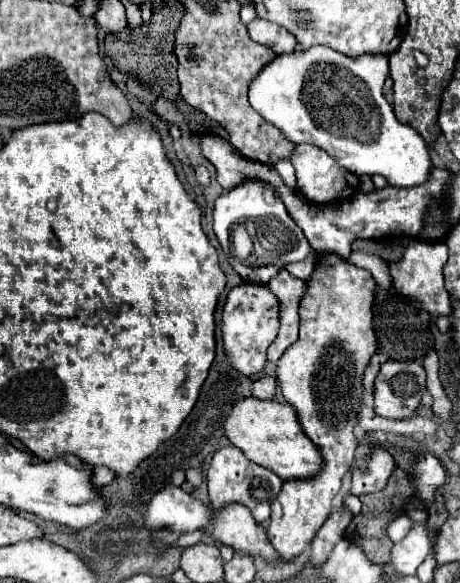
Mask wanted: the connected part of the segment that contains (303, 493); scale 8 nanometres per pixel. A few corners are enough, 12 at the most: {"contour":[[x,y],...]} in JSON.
{"contour":[[317,253],[277,363],[323,465],[285,481],[269,541],[299,557],[355,467],[377,283]]}

